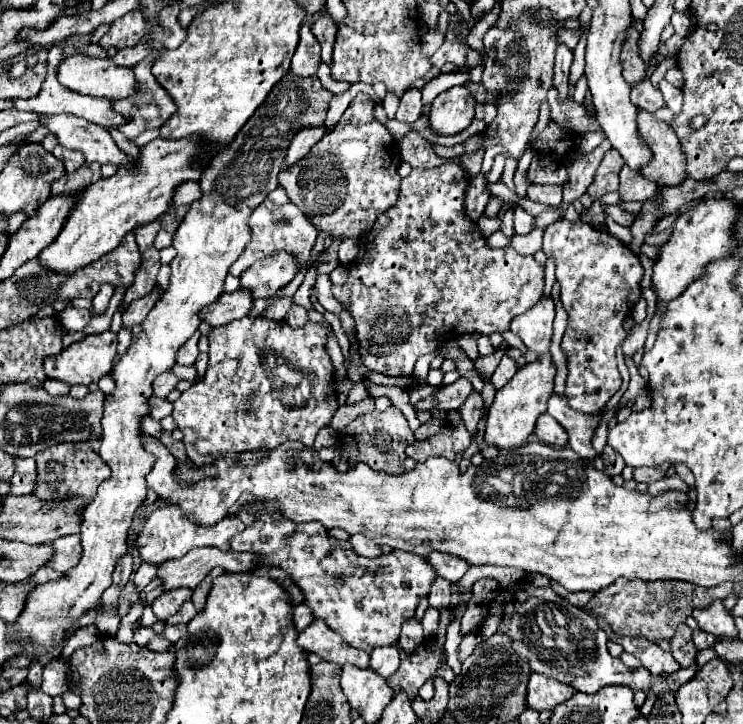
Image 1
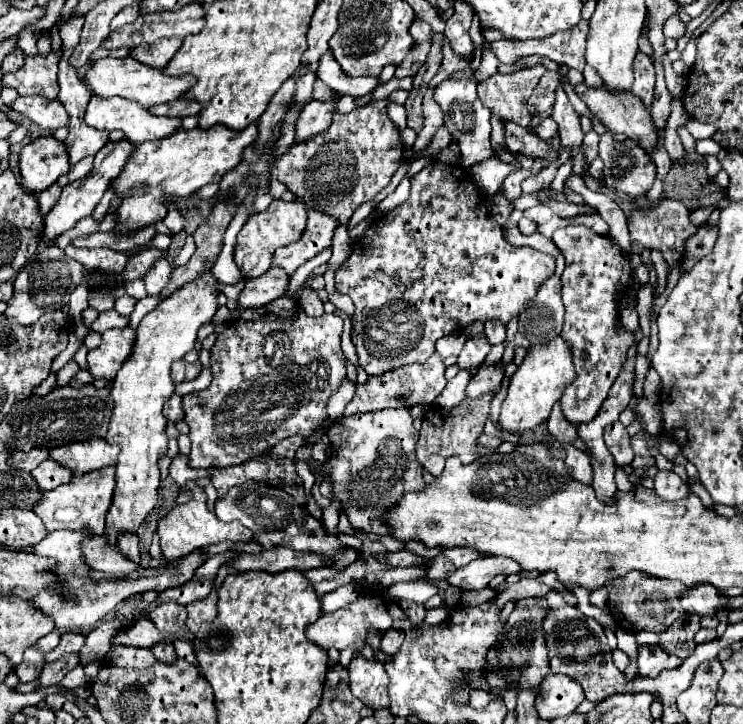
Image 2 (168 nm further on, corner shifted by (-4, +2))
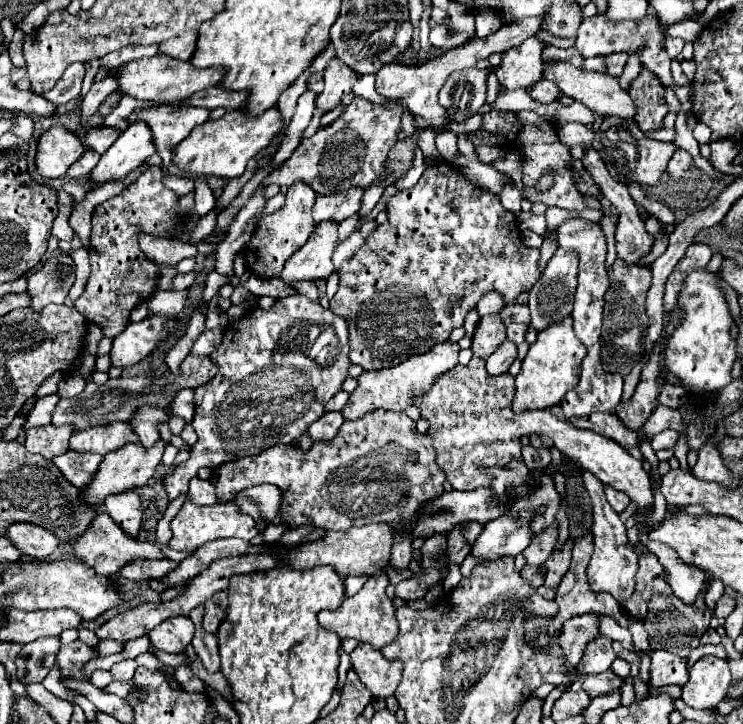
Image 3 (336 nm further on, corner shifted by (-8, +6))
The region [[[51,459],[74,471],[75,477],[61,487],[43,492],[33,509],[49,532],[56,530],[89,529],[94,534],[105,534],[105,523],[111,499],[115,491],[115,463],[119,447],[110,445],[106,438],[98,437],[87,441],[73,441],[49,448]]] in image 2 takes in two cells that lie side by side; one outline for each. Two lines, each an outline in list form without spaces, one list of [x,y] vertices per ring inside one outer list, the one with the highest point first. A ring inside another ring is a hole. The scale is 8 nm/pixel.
[[[98,437],[49,448],[49,455],[60,465],[74,471],[74,474],[82,475],[82,473],[115,465],[119,447],[110,445],[106,438]]]
[[[115,465],[103,467],[96,471],[75,474],[69,483],[61,487],[43,492],[39,503],[33,509],[38,518],[42,519],[43,526],[49,532],[56,530],[83,530],[89,529],[94,534],[105,534],[105,523],[108,509],[111,507],[111,499],[115,491]]]

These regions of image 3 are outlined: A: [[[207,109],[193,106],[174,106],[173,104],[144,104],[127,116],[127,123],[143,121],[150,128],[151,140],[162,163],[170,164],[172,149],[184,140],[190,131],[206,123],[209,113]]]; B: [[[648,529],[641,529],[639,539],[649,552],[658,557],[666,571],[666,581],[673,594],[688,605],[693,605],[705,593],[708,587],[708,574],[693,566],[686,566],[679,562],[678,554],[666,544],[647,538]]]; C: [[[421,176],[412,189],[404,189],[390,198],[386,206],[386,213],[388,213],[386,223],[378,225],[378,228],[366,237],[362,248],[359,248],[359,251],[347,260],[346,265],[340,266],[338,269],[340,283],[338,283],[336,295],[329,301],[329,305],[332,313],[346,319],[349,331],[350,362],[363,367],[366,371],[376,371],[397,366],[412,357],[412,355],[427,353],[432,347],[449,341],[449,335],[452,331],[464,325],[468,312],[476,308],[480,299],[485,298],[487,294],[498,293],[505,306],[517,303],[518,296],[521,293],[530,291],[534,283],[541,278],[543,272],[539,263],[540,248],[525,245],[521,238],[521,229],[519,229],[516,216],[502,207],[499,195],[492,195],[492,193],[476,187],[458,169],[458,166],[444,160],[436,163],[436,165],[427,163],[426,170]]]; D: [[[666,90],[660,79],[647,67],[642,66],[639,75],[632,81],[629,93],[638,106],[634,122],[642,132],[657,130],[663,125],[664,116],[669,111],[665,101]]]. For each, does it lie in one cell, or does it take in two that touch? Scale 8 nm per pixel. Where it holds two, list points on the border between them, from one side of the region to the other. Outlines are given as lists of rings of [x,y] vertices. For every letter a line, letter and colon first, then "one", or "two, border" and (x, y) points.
A: one
B: one
C: one
D: one

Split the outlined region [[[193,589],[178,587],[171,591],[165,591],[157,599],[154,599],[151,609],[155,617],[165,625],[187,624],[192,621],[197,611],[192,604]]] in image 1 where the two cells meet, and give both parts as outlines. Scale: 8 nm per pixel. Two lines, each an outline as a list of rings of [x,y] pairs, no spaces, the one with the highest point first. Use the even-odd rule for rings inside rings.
[[[178,587],[171,591],[165,591],[157,599],[154,599],[151,609],[155,617],[160,622],[166,622],[166,619],[173,617],[185,601],[191,600],[193,589]]]
[[[192,600],[185,601],[180,610],[173,616],[166,619],[164,622],[165,625],[179,625],[179,624],[187,624],[189,621],[192,621],[192,618],[197,615],[197,611],[194,608],[194,604],[192,604]]]

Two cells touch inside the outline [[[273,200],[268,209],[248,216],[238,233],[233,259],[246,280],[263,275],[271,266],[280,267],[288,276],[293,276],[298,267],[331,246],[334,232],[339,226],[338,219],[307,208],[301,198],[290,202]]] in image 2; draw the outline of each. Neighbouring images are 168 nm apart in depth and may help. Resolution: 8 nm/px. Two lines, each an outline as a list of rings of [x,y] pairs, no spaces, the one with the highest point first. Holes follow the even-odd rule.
[[[295,198],[290,202],[282,199],[273,200],[268,209],[248,216],[238,233],[233,259],[246,280],[266,273],[278,248],[298,241],[307,225],[307,206],[301,202],[301,198]]]
[[[307,208],[307,225],[298,241],[280,247],[271,259],[271,266],[280,267],[288,276],[293,276],[298,267],[304,265],[331,246],[338,219],[322,211]]]

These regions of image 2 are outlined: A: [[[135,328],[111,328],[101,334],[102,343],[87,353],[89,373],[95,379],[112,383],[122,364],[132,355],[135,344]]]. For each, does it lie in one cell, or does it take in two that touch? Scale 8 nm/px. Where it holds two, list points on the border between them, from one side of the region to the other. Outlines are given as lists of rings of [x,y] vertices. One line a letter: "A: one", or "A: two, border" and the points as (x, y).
A: one

